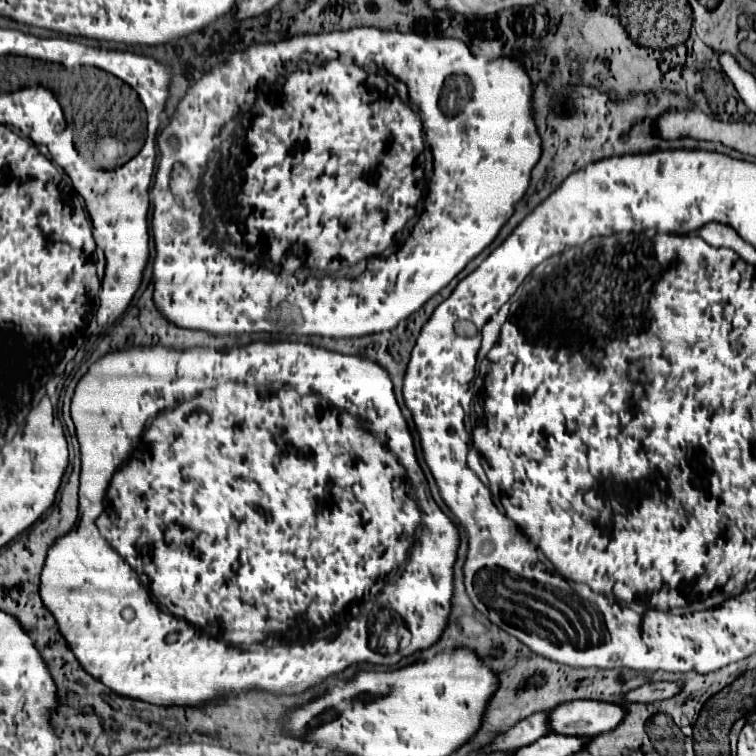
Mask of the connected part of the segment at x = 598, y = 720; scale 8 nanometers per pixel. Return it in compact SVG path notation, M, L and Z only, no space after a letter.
M571 700L551 710L551 732L597 736L623 722L627 710L601 700Z

